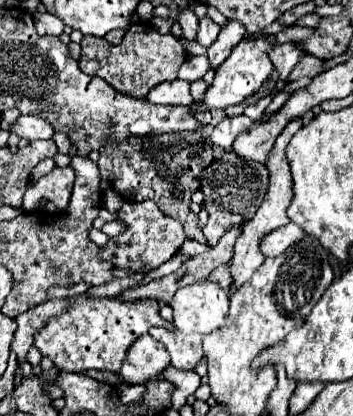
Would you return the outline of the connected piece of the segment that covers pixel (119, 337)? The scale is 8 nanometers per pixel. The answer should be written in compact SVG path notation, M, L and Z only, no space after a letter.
M75 300L71 302L71 310L67 314L51 318L51 322L35 334L35 346L63 372L83 372L91 368L119 372L131 344L145 336L151 326L161 326L167 330L173 326L159 316L157 300Z

